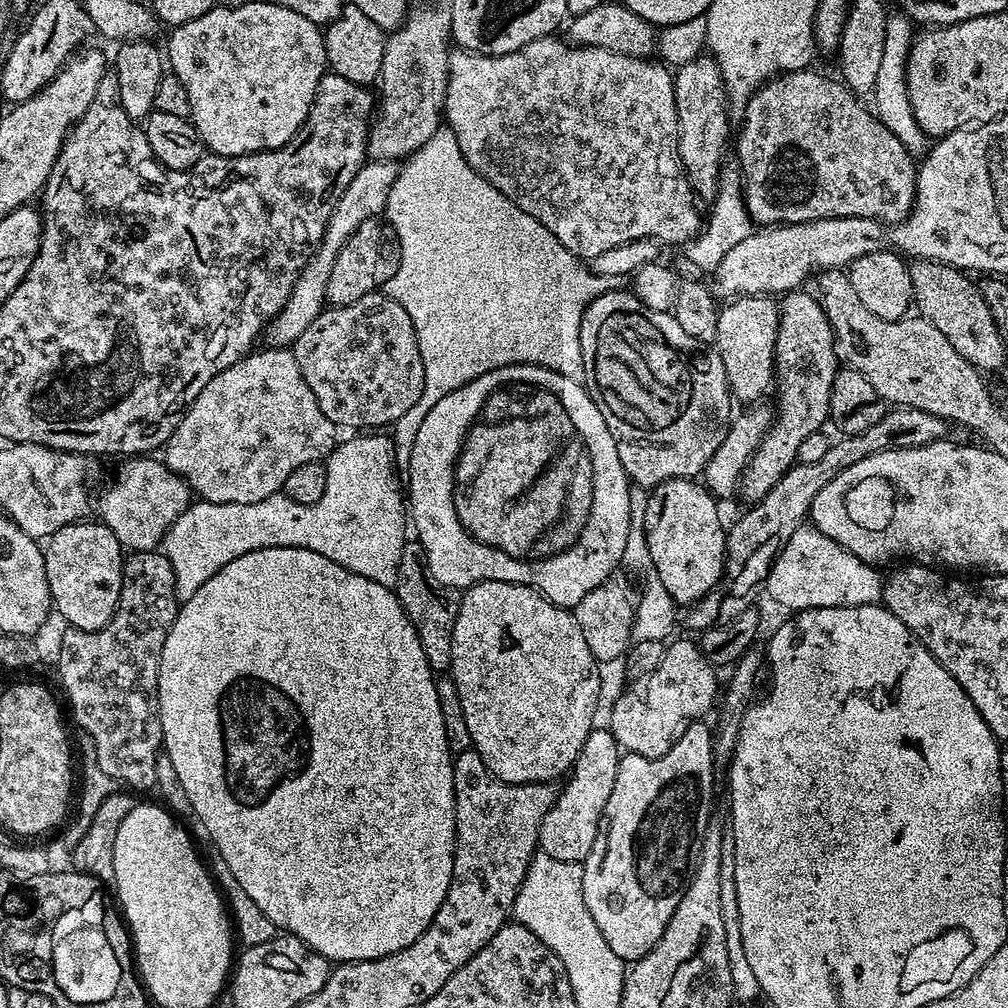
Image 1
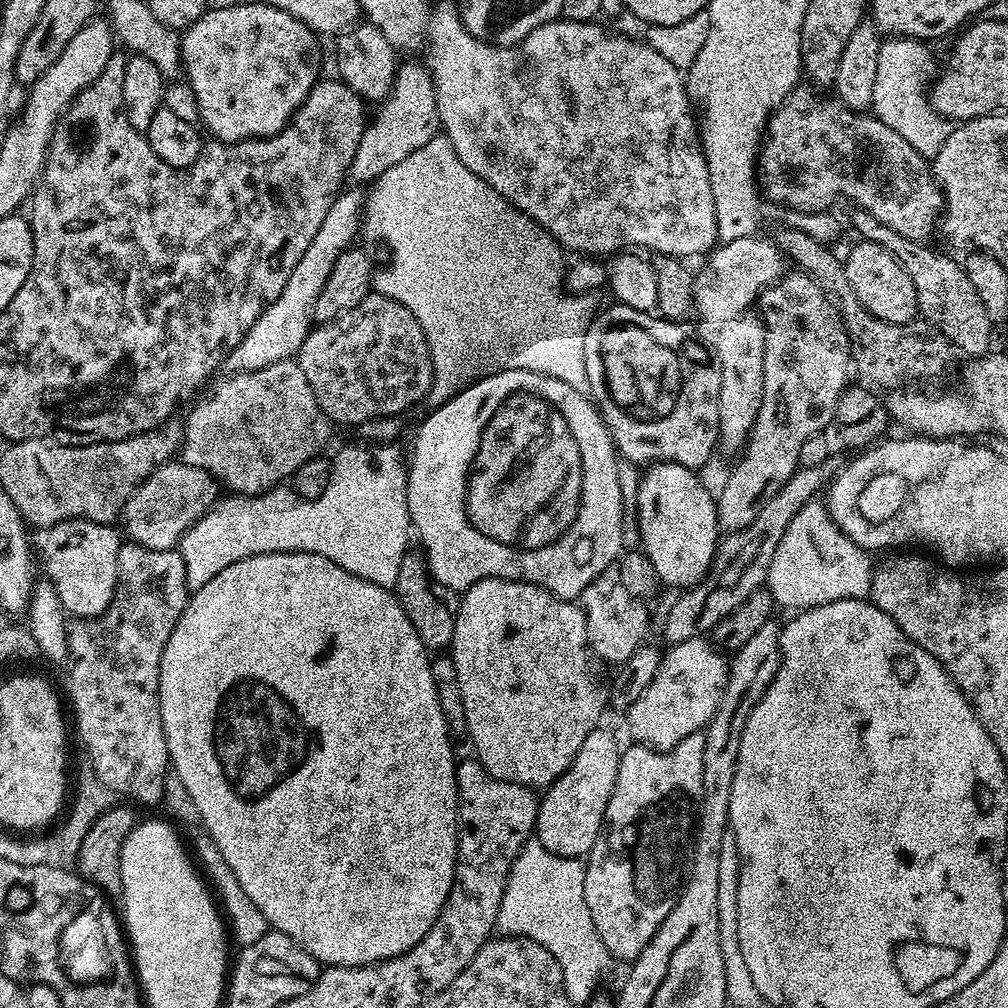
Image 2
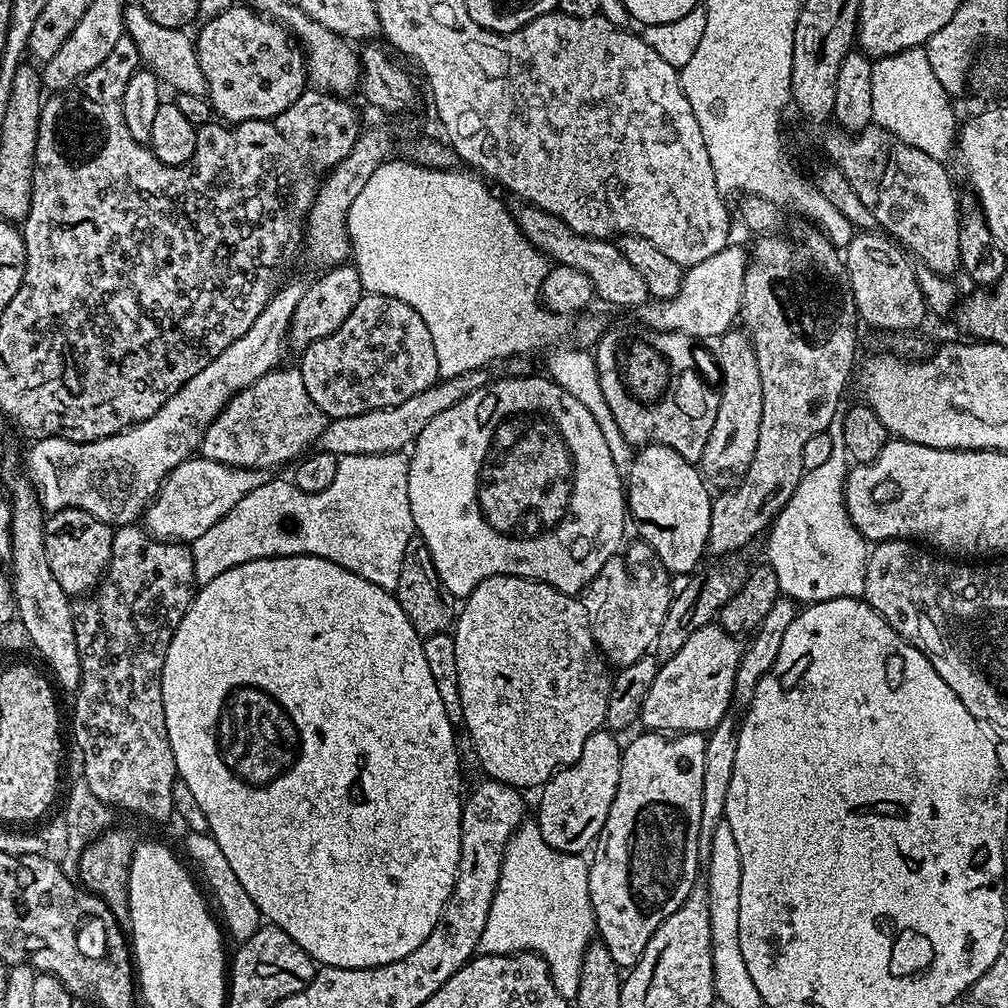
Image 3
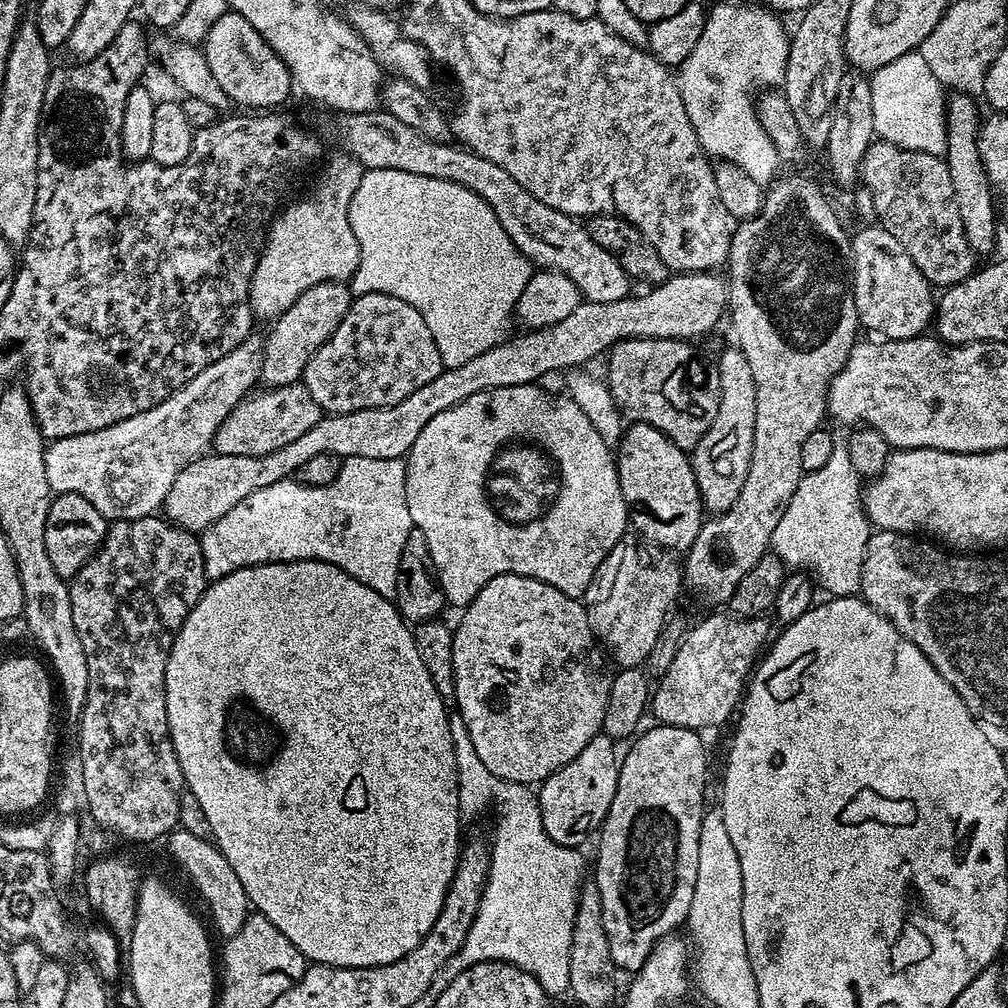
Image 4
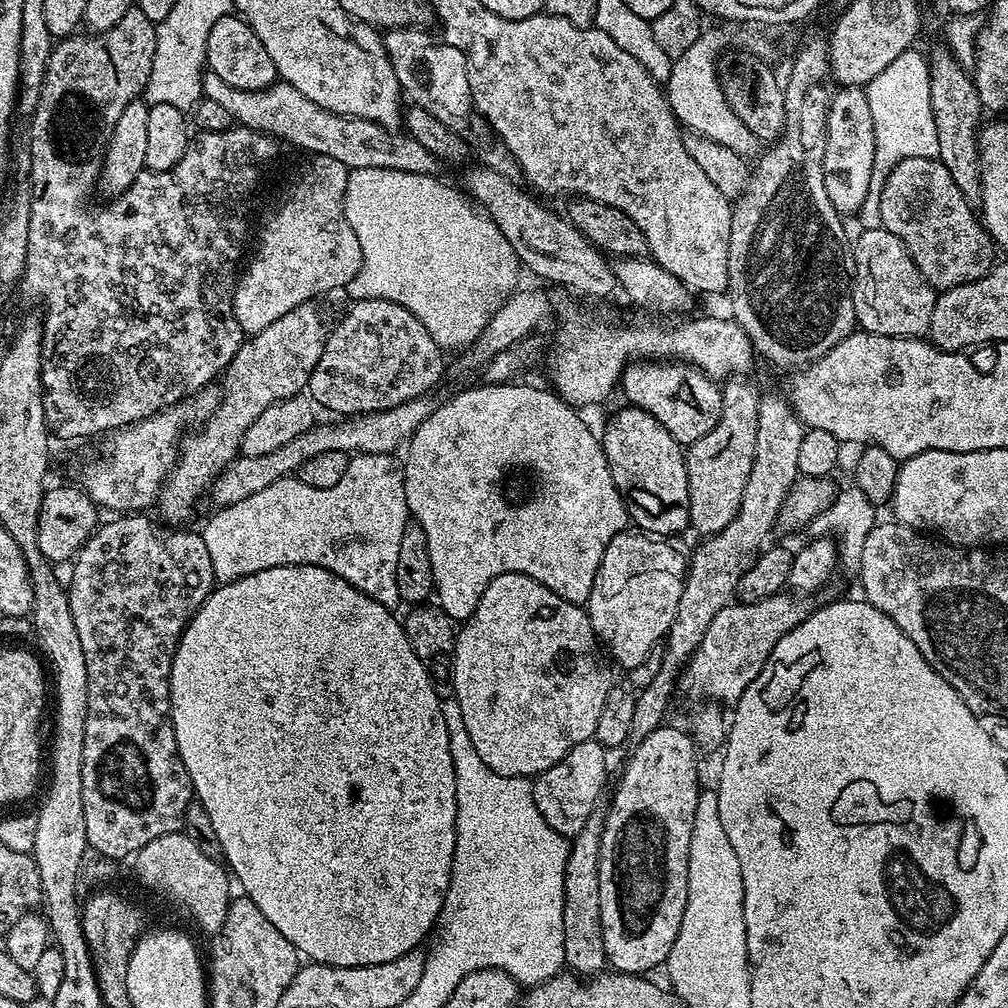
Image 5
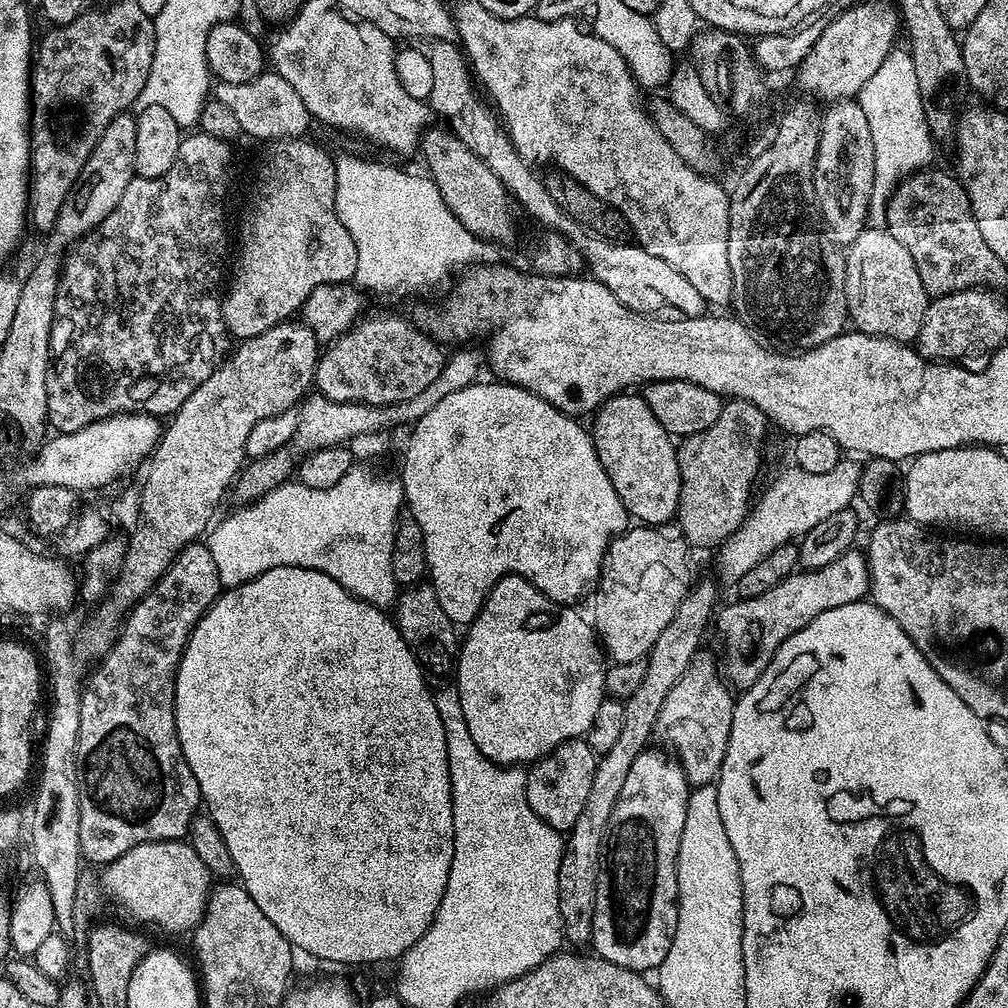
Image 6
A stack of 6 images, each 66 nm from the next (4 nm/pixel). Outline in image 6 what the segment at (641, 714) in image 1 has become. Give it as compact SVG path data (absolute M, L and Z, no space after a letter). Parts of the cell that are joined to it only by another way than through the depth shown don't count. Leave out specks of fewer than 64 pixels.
M850 550L842 554L837 560L830 562L830 566L797 570L782 582L778 582L778 586L766 590L766 594L758 594L758 598L749 600L736 598L733 604L728 604L725 608L723 605L719 609L714 620L714 628L715 631L716 628L720 631L720 640L724 643L724 656L728 659L725 664L723 661L722 672L733 689L743 690L754 686L754 682L764 673L766 666L782 646L782 642L798 634L798 630L802 630L802 626L818 618L818 614L826 610L834 610L834 606L846 606L850 602L858 602L869 595L868 557L863 551L856 551Z

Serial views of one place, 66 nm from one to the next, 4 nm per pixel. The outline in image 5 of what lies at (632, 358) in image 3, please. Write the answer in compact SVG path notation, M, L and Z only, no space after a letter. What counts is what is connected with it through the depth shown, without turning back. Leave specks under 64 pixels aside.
M632 362L624 370L622 392L633 408L646 410L681 446L710 434L724 412L722 388L693 364L683 362Z

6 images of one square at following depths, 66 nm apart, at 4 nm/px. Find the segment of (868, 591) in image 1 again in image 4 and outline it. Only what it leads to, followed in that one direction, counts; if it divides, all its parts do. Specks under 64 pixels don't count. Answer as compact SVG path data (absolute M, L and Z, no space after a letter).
M843 431L832 432L834 450L830 458L822 465L822 470L805 472L798 482L798 490L794 490L794 498L790 498L790 506L782 514L778 526L774 526L771 551L789 569L799 570L807 574L817 585L828 591L829 597L854 596L860 591L862 578L863 555L866 554L867 540L873 534L873 527L864 513L862 499L862 477L856 473L850 463L848 438Z

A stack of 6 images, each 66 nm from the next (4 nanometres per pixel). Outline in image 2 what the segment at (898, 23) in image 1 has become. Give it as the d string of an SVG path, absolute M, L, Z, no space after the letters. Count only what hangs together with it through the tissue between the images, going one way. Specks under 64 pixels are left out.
M893 36L891 38L881 39L880 49L878 50L878 70L874 77L874 98L870 109L871 115L878 117L890 130L895 130L897 134L902 134L918 154L925 158L931 158L942 150L942 142L946 142L950 131L949 121L939 116L932 108L932 101L929 93L926 91L928 80L928 67L932 64L932 52L927 43L923 40L915 40L913 36Z

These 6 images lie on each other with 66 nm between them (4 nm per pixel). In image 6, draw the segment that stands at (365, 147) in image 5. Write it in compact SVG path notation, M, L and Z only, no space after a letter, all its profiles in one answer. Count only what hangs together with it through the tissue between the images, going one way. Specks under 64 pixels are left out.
M265 70L250 82L219 82L214 88L214 98L223 102L234 113L234 119L242 130L254 133L261 141L281 141L300 138L310 123L310 117L298 90L286 82L275 70Z

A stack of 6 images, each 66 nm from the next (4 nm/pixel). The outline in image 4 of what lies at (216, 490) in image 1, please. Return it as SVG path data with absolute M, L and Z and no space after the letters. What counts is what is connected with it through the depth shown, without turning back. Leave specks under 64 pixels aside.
M303 382L287 384L281 388L268 388L255 396L249 395L228 415L216 432L214 448L221 456L226 454L250 454L261 456L274 450L282 450L289 442L294 442L314 422L318 422L322 410L318 402L314 402L310 390L306 390Z

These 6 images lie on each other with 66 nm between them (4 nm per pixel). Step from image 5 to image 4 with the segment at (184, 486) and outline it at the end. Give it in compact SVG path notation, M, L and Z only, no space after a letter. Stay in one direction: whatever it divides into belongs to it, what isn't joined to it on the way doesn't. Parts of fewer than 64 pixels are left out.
M335 280L310 286L306 294L294 302L281 316L271 321L268 337L262 340L260 357L260 377L268 388L281 388L287 384L297 383L306 370L306 362L328 341L330 334L338 330L338 322L346 318L350 310L353 293L347 283Z

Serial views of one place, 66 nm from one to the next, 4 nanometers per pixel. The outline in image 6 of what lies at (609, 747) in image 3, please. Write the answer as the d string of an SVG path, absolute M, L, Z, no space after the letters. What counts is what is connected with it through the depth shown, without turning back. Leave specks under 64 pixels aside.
M587 739L567 740L557 746L549 756L543 756L527 769L528 785L526 798L530 802L530 810L542 818L542 822L549 824L554 830L566 834L578 822L578 814L582 814L582 806L586 806L586 798L590 795L590 786L594 783L594 772L598 753L589 746Z

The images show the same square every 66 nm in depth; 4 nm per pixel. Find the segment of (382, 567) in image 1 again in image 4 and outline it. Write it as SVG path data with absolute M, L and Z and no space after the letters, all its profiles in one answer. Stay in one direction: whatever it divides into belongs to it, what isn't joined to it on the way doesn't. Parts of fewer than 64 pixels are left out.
M349 456L341 463L338 478L330 486L311 488L301 484L295 478L289 478L282 482L274 482L274 486L254 490L254 494L242 498L242 502L238 502L238 506L234 506L234 510L222 514L222 518L218 518L218 522L214 522L209 528L205 528L200 536L204 569L209 581L220 580L234 570L254 566L255 564L281 564L282 562L294 562L295 560L317 560L318 562L326 562L330 566L338 566L338 570L346 570L346 574L350 574L350 578L358 578L358 582L362 582L362 586L370 586L370 590L378 590L378 594L382 594L382 598L395 601L396 591L398 590L398 558L402 558L402 546L406 543L406 537L409 536L410 530L413 528L412 519L410 518L410 506L406 506L407 469L407 463L403 459Z

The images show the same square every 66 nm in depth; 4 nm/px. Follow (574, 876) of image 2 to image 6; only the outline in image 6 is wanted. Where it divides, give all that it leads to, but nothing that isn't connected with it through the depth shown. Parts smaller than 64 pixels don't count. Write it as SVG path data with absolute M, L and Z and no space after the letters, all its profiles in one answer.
M448 686L435 693L438 714L442 718L442 726L446 730L446 754L450 770L450 786L452 787L452 817L454 818L454 858L450 862L450 874L446 882L446 890L442 894L444 904L444 932L452 932L452 1000L465 1001L471 992L479 988L495 989L506 980L513 980L522 974L532 972L542 962L561 951L564 940L564 929L560 926L558 910L558 866L562 866L565 837L554 830L534 810L530 810L530 802L526 798L528 773L520 766L501 766L494 763L478 746L474 746L474 738L470 738L470 729L466 726L466 718L462 718L462 702L458 698L455 687Z

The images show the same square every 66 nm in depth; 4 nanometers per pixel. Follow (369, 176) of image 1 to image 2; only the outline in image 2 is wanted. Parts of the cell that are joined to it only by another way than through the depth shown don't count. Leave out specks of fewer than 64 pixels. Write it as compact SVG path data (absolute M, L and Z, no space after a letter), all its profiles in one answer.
M345 187L337 195L327 211L327 220L321 232L314 234L314 242L306 246L306 254L302 254L302 258L298 258L298 266L290 270L290 278L286 278L282 294L278 294L274 302L267 304L254 326L246 330L242 342L238 342L238 346L234 346L234 350L228 355L226 368L229 373L253 372L274 362L299 357L302 342L308 337L314 324L312 307L318 294L322 294L322 286L326 286L326 278L330 278L330 270L334 270L334 262L338 262L346 249L353 247L355 240L352 239L362 232L366 196L359 187L351 187Z

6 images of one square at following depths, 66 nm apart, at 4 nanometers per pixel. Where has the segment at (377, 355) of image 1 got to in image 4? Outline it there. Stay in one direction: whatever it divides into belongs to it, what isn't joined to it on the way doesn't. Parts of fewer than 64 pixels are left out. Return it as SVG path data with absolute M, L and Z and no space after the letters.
M371 292L353 299L338 330L306 362L302 382L325 413L353 412L394 406L444 369L422 314L402 298Z

